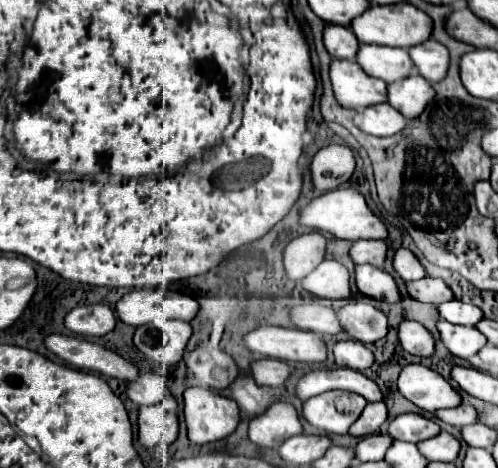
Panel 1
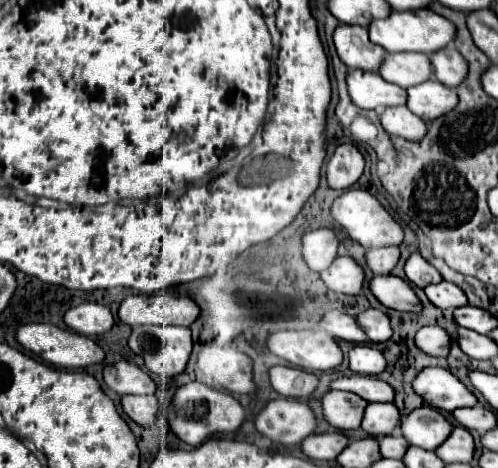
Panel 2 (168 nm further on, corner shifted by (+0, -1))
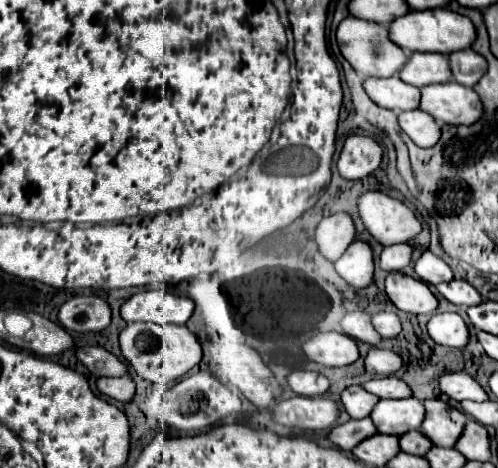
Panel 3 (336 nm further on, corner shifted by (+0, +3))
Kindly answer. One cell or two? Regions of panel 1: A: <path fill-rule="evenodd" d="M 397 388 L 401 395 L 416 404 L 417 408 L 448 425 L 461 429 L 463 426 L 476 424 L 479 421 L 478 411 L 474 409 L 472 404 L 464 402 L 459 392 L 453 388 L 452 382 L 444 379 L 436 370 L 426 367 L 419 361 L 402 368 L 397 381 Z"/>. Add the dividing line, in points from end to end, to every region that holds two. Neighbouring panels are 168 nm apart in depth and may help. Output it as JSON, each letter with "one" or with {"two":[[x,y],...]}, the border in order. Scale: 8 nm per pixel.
{"A":{"two":[[463,402],[454,407],[438,409],[432,414]]}}

